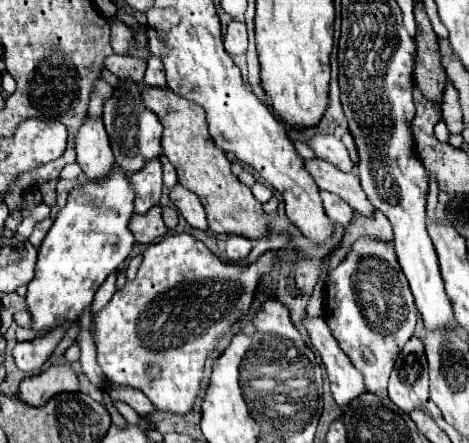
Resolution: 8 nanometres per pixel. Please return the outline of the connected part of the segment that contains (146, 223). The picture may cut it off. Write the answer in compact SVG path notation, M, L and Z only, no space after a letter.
M153 207L145 215L137 215L137 213L131 215L129 227L137 243L151 243L167 235L167 227L161 217L161 207Z

